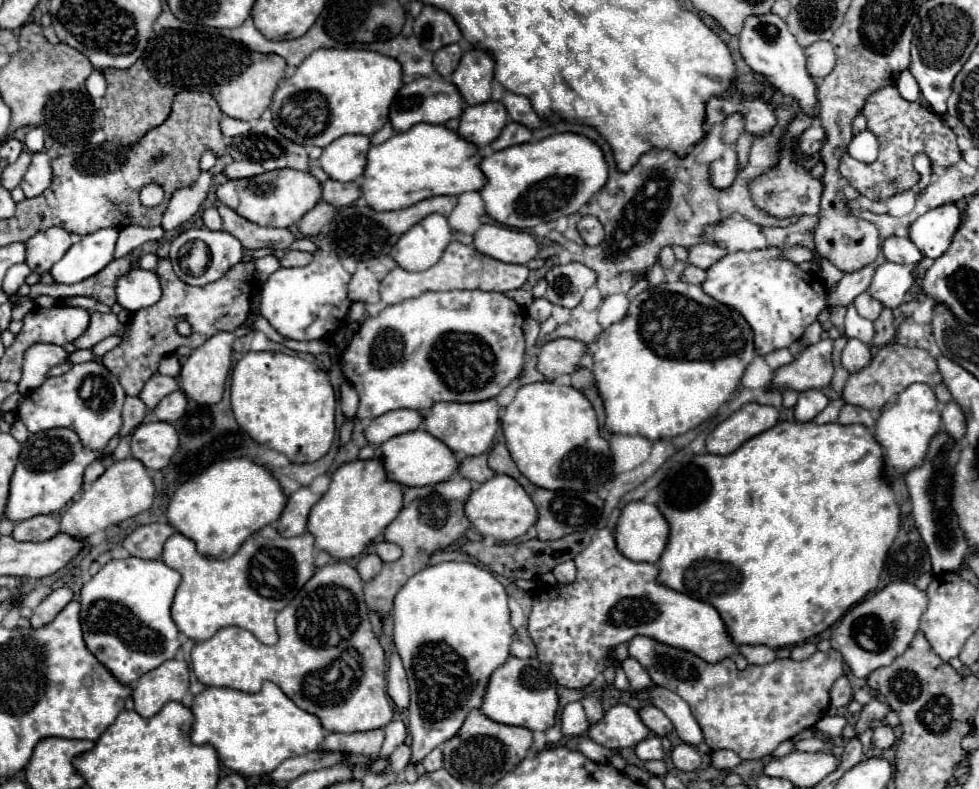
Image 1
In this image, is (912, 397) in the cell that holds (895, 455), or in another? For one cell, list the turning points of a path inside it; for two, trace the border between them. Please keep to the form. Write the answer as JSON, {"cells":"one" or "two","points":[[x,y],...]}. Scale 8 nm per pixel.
{"cells":"one","points":[[901,425]]}

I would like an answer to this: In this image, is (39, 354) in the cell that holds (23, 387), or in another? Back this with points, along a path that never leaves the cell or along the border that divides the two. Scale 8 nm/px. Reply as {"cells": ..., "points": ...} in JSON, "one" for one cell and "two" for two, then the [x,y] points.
{"cells":"one","points":[[29,371]]}

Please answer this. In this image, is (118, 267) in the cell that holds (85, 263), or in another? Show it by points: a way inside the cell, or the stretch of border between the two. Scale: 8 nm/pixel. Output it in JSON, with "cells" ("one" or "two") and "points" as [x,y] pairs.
{"cells":"two","points":[[55,282],[66,285],[80,283],[80,281],[84,281],[88,277],[96,276],[96,273],[102,271],[115,258]]}

